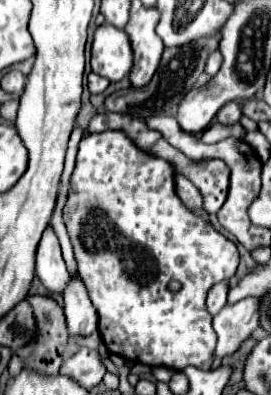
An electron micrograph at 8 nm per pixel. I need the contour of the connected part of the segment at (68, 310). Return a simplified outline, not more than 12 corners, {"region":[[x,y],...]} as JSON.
{"region":[[81,279],[65,289],[71,337],[97,331],[97,311]]}

